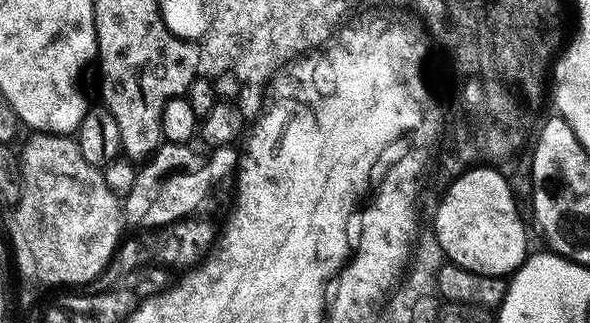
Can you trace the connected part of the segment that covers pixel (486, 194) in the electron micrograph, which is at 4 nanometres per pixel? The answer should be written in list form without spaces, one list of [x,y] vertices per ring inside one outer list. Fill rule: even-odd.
[[[474,167],[454,176],[450,181],[453,182],[450,183],[446,193],[444,190],[443,196],[437,203],[437,212],[433,215],[433,230],[442,254],[452,264],[463,267],[467,271],[475,271],[479,275],[505,277],[516,273],[527,256],[527,250],[525,250],[526,222],[515,207],[509,177],[494,169]]]

